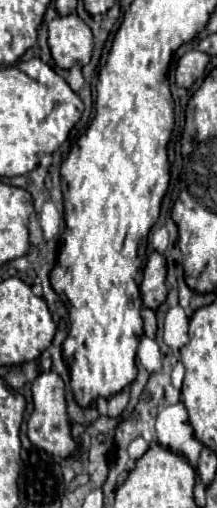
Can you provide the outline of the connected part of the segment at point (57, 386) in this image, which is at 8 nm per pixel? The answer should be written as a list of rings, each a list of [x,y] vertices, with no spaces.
[[[42,372],[32,382],[32,398],[34,398],[34,412],[28,420],[28,438],[40,450],[46,450],[52,456],[70,458],[76,450],[76,442],[70,434],[70,422],[66,414],[66,396],[64,396],[64,382],[56,372]]]

